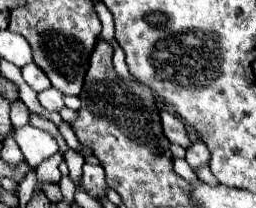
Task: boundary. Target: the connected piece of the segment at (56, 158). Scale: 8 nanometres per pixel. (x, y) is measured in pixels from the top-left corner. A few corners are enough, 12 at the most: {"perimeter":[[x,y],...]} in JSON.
{"perimeter":[[62,153],[52,157],[36,167],[38,187],[40,181],[58,183],[62,173],[58,165],[64,161]]}

